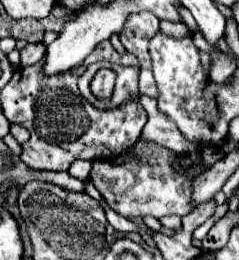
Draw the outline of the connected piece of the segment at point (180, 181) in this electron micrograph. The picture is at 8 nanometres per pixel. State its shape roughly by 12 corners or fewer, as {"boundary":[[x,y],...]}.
{"boundary":[[137,141],[93,161],[107,205],[126,218],[187,215],[191,179],[173,151]]}

